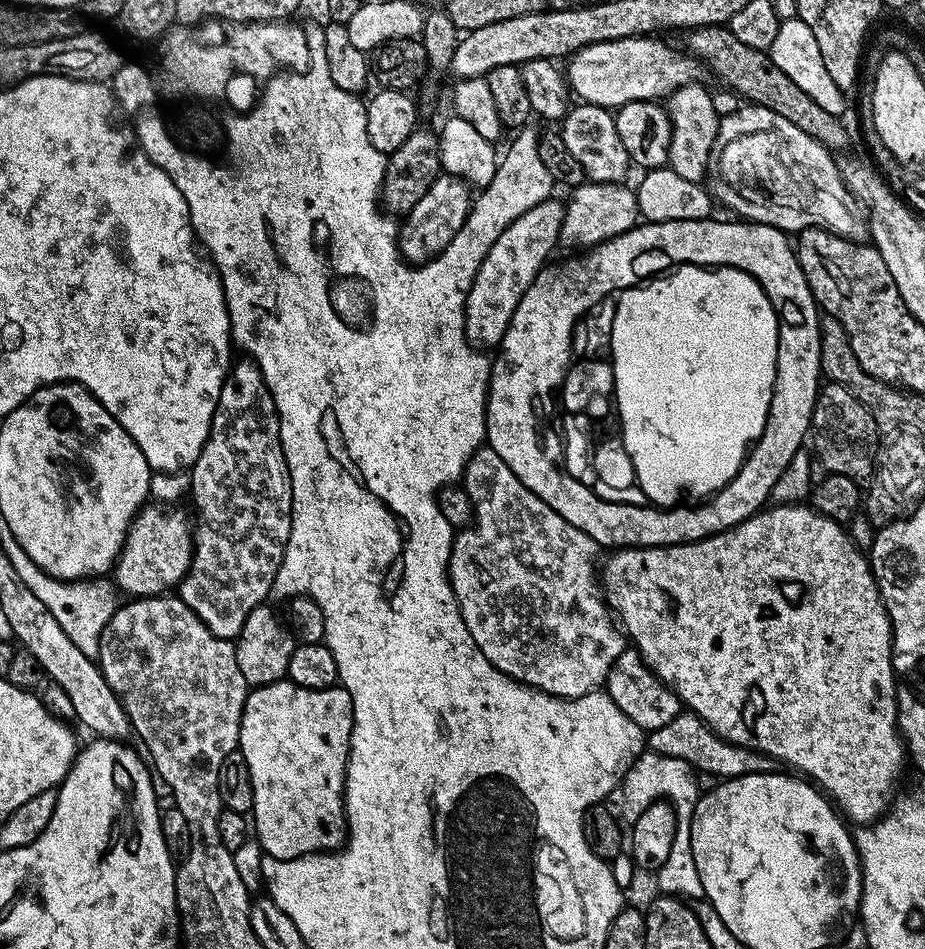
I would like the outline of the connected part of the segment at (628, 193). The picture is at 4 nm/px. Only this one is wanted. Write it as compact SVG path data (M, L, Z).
M585 182L571 189L572 197L567 198L564 205L564 217L562 218L562 226L560 232L559 243L561 245L572 248L568 250L587 250L596 244L600 244L603 240L614 238L618 234L630 231L635 228L641 219L640 207L636 201L636 193L631 187L627 188L627 183L618 184L594 184Z

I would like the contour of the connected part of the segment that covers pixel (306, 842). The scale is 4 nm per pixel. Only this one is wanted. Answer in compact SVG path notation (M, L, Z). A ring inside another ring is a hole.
M285 678L275 680L273 684L261 684L249 691L244 709L242 710L242 722L240 723L240 742L238 751L250 770L250 782L252 783L252 810L251 819L254 821L254 836L260 841L261 849L275 860L289 860L299 856L310 856L314 852L336 850L346 840L346 817L344 814L344 771L348 769L348 747L352 737L352 699L348 691L342 686L331 688L307 688L293 684Z

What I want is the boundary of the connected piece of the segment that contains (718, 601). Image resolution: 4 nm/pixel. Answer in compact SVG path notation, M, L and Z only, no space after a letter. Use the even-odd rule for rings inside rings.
M804 502L777 504L765 507L749 520L743 520L738 526L708 536L705 540L667 544L664 548L618 548L609 556L612 557L602 564L604 603L614 613L619 627L626 633L631 647L643 658L644 665L675 692L687 711L693 712L723 740L771 756L781 765L789 764L792 767L789 769L803 774L827 794L831 803L849 821L857 820L855 823L863 826L884 815L890 804L888 795L896 788L896 779L904 768L904 760L906 764L906 745L896 723L898 709L894 693L898 683L892 673L892 623L880 601L869 557L852 543L851 535L841 521L823 516Z

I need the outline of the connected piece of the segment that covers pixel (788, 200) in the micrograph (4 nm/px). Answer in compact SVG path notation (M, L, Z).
M763 108L756 114L746 114L744 118L756 118L756 124L752 124L750 120L750 126L746 126L746 128L752 128L752 132L736 134L736 138L732 140L728 138L716 140L716 146L722 146L722 148L715 148L710 160L714 170L730 172L730 180L734 180L736 184L752 182L752 188L754 188L754 184L758 186L760 178L766 178L764 182L766 182L768 194L764 196L768 202L762 202L760 206L760 200L752 200L751 223L769 224L770 227L779 228L785 234L799 234L805 228L824 228L827 232L847 240L864 242L869 239L868 217L865 209L860 207L854 194L844 185L844 180L840 177L839 163L835 159L832 161L833 153L829 149L814 138L810 138L810 134L798 130L794 122L786 122L782 114L774 114L774 110Z

